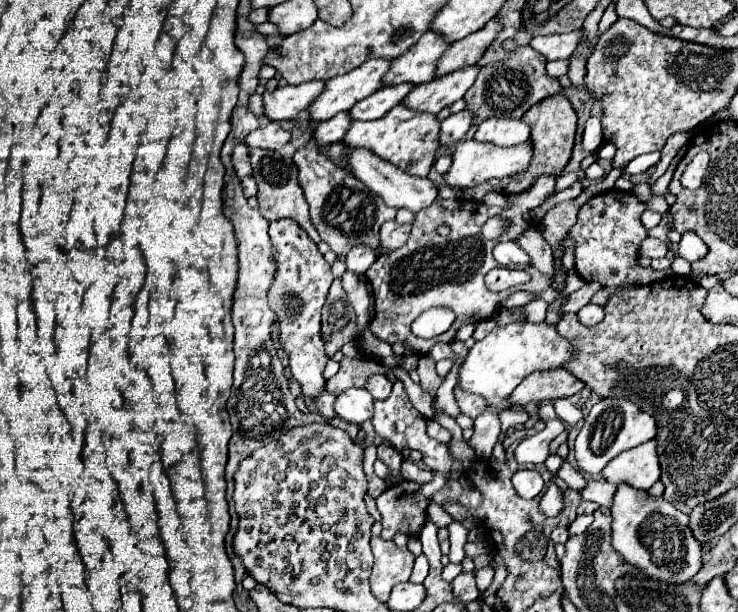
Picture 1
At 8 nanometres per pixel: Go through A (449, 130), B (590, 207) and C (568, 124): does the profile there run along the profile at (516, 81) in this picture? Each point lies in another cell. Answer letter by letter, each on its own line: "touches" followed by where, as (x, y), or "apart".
A: touches (473, 113)
B: apart
C: touches (542, 99)

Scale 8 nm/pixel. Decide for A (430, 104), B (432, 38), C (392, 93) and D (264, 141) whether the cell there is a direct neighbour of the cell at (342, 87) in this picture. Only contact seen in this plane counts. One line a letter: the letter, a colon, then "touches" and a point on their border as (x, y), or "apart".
A: apart
B: touches (386, 73)
C: touches (365, 97)
D: apart

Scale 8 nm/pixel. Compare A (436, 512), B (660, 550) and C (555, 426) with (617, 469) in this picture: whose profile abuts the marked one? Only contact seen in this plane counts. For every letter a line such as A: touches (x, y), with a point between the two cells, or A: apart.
A: apart
B: touches (632, 485)
C: apart

